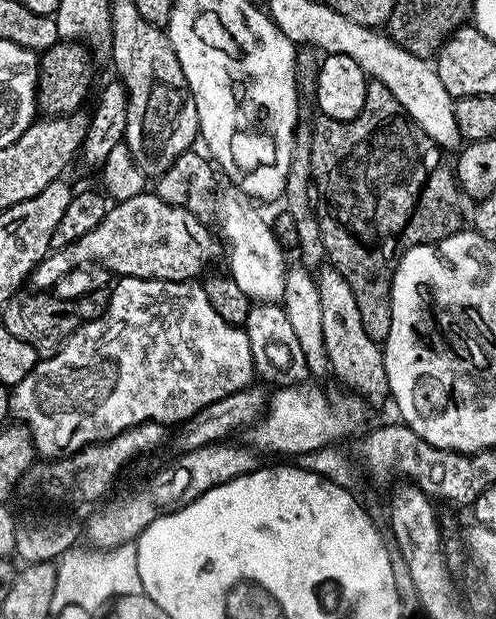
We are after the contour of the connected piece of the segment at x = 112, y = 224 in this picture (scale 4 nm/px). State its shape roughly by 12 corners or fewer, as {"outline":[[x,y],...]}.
{"outline":[[156,192],[114,201],[99,228],[46,254],[32,289],[92,265],[200,279],[221,252],[198,215]]}

